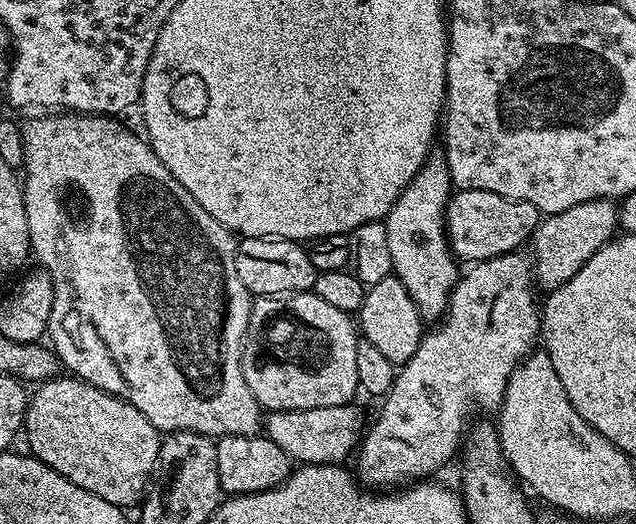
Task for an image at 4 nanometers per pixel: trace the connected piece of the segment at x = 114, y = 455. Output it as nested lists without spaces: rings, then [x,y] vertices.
[[[58,375],[49,381],[40,382],[36,386],[37,389],[32,390],[31,396],[28,398],[25,407],[25,416],[23,418],[23,441],[29,444],[28,452],[34,457],[38,457],[47,467],[51,467],[55,471],[59,471],[59,475],[63,475],[63,479],[71,479],[71,483],[75,483],[75,487],[83,487],[87,491],[91,491],[91,495],[99,495],[99,499],[107,499],[107,503],[115,503],[122,507],[136,506],[138,502],[144,498],[147,492],[147,486],[150,484],[151,478],[157,467],[157,456],[159,455],[159,447],[161,446],[162,434],[152,423],[147,420],[139,411],[135,411],[135,407],[131,407],[131,403],[127,403],[123,399],[119,399],[110,393],[104,393],[102,389],[97,389],[93,385],[81,380],[80,377],[72,375]]]

